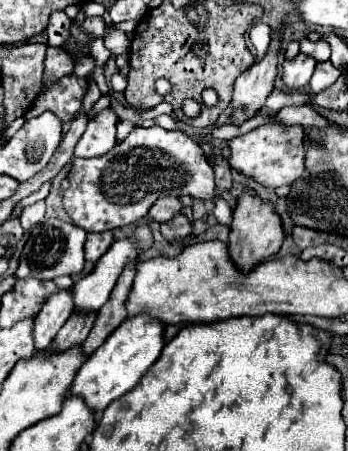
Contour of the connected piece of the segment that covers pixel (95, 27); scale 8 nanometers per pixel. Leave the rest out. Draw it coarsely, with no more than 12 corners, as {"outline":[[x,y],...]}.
{"outline":[[88,17],[84,33],[88,37],[104,35],[104,17]]}

